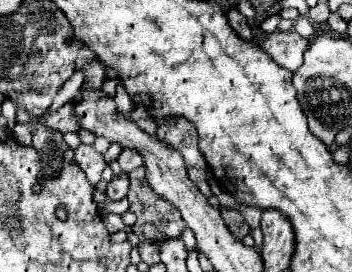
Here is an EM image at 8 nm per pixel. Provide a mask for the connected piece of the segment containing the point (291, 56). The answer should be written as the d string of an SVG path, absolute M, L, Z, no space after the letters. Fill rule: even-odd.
M274 32L260 44L280 66L288 70L296 70L302 62L304 52L310 46L308 38L302 38L300 34L292 32Z

